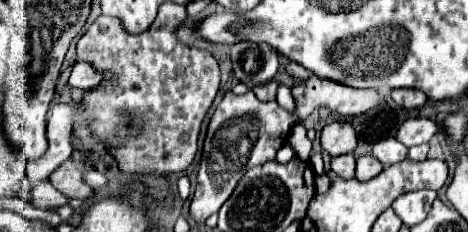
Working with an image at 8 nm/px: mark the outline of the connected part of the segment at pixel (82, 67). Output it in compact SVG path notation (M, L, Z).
M79 61L71 69L69 85L71 87L77 87L77 89L91 89L91 87L99 85L101 79L103 79L103 75L99 71L95 71L93 65L89 65L85 61Z

